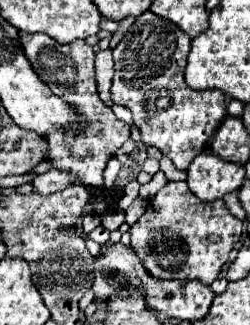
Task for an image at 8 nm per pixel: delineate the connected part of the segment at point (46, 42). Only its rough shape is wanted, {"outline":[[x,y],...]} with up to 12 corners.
{"outline":[[22,34],[32,70],[86,116],[46,134],[54,168],[102,186],[130,126],[98,98],[92,46]]}

